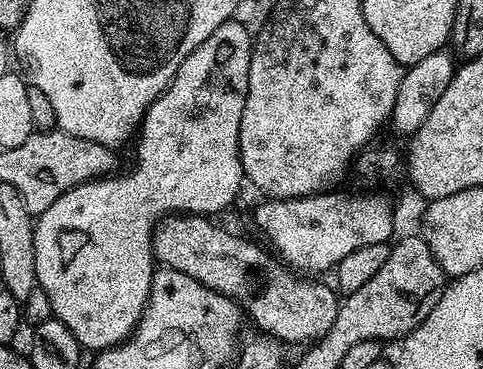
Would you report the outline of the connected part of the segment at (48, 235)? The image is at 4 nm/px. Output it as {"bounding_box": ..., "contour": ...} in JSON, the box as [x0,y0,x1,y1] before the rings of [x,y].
{"bounding_box":[33,18,254,353],"contour":[[[236,18],[227,20],[200,43],[179,65],[165,92],[149,106],[135,135],[137,160],[133,175],[117,173],[79,185],[36,216],[33,232],[37,285],[51,300],[53,318],[63,321],[86,351],[100,353],[115,347],[137,328],[151,293],[155,270],[152,233],[157,222],[170,213],[217,217],[241,191],[239,121],[243,121],[254,36],[237,22]]]}

